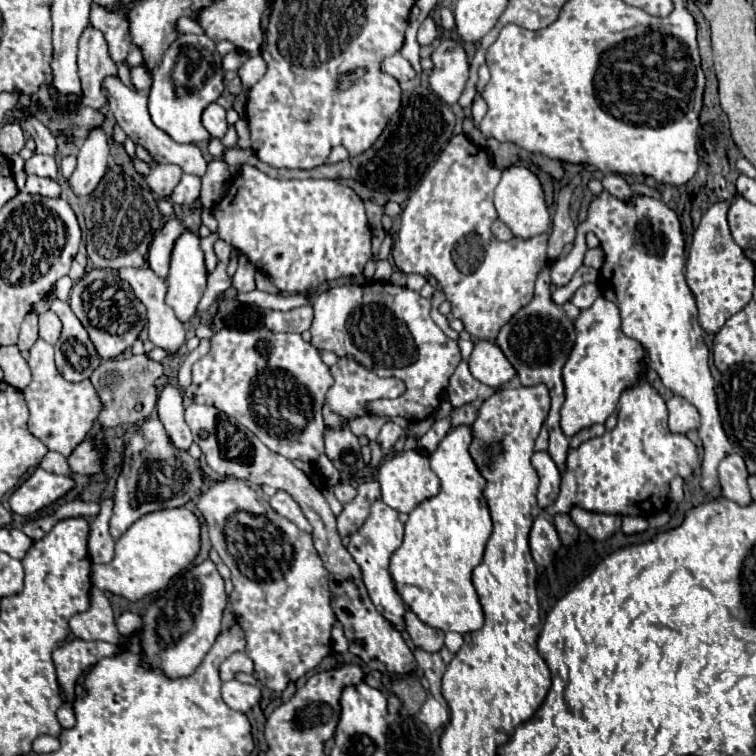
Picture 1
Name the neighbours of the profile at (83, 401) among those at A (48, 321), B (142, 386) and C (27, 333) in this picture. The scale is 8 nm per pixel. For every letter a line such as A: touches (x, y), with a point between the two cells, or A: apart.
A: touches (46, 341)
B: touches (99, 396)
C: touches (32, 346)

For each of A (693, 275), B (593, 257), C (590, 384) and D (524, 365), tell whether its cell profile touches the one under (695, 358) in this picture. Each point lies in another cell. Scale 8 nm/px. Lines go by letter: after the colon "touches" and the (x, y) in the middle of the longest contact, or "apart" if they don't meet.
A: touches (692, 292)
B: touches (603, 257)
C: touches (622, 330)
D: touches (550, 277)

